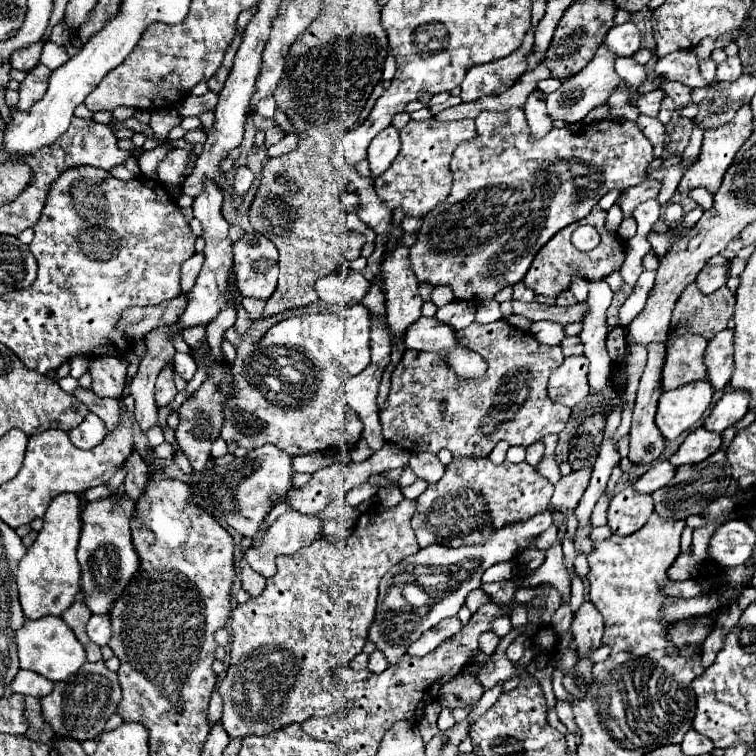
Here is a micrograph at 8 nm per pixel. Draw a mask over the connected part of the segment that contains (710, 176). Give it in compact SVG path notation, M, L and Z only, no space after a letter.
M742 106L742 110L738 110L734 122L718 128L718 130L706 130L704 132L704 144L702 144L702 154L698 161L685 172L682 176L682 182L678 186L678 192L688 196L690 190L694 188L706 188L710 194L716 194L716 190L722 184L722 178L726 174L726 170L732 166L736 152L742 148L742 144L748 140L748 136L752 134L752 110L750 106Z

